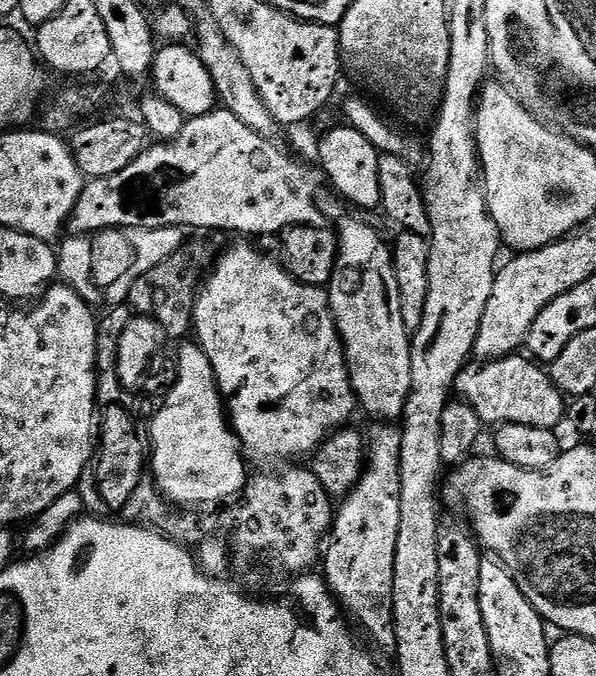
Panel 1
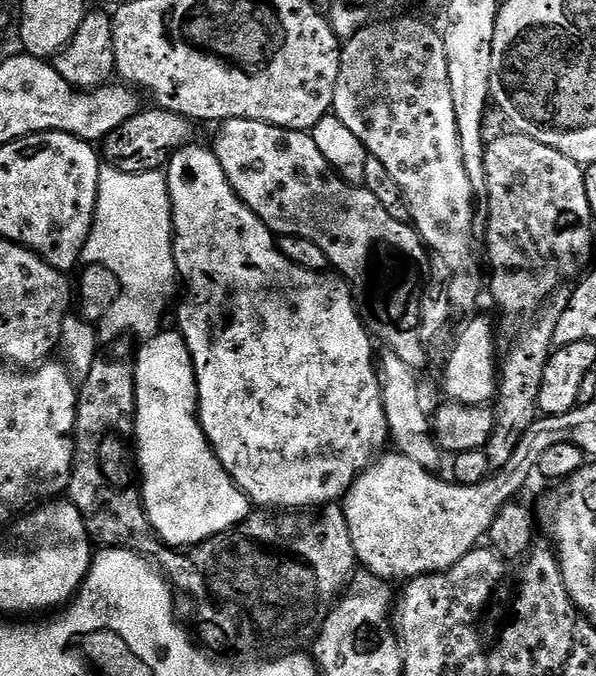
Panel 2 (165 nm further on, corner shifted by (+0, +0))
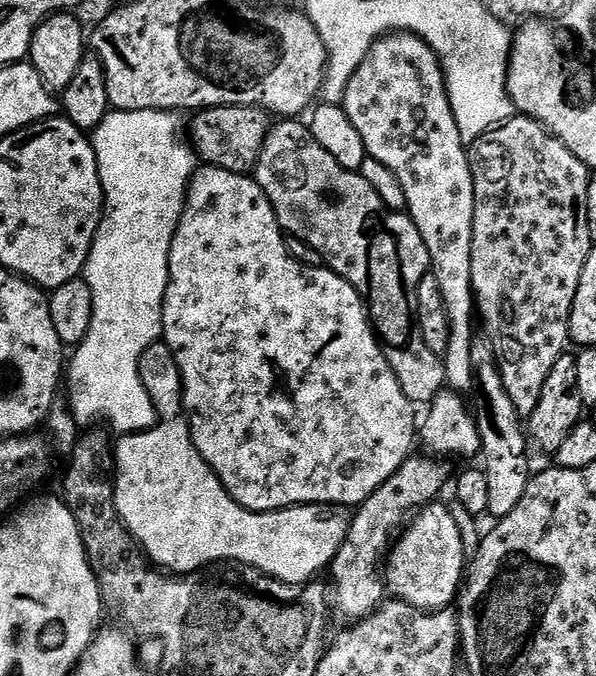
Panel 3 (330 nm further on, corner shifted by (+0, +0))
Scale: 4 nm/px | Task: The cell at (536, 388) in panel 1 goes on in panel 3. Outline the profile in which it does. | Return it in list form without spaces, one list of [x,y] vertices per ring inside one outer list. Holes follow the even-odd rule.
[[[413,454],[409,456],[406,462],[402,462],[402,466],[398,466],[398,470],[394,474],[390,474],[390,478],[386,478],[386,482],[382,482],[382,486],[378,486],[378,490],[374,490],[374,494],[370,494],[370,498],[366,498],[366,502],[362,502],[351,513],[348,522],[348,533],[342,542],[342,546],[338,550],[338,554],[333,558],[330,565],[330,573],[332,572],[332,584],[336,587],[336,596],[334,592],[334,608],[341,612],[348,619],[348,622],[359,622],[367,616],[372,615],[381,604],[386,600],[386,565],[388,563],[388,553],[404,531],[406,525],[411,521],[412,517],[422,508],[427,508],[429,504],[437,499],[436,496],[444,487],[449,487],[450,481],[453,479],[454,471],[447,459],[437,458],[431,454]]]

